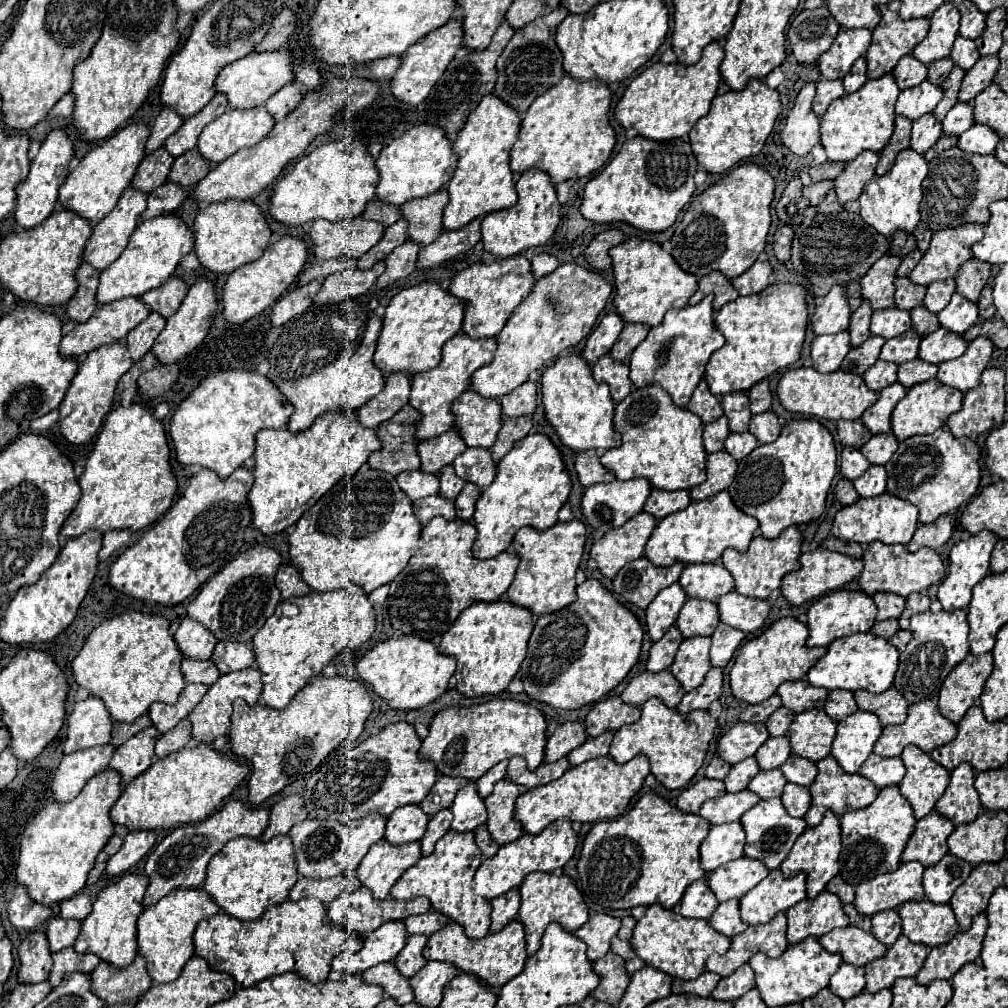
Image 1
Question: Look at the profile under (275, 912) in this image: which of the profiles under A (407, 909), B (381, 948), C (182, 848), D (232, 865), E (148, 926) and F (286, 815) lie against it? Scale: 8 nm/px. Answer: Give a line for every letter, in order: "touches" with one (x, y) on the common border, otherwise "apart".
A: touches (341, 924)
B: touches (346, 952)
C: apart
D: touches (256, 917)
E: touches (195, 929)
F: apart

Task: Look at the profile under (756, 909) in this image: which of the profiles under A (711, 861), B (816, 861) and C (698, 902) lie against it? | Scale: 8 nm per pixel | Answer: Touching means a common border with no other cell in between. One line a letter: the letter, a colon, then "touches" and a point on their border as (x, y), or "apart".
A: apart
B: touches (794, 875)
C: apart

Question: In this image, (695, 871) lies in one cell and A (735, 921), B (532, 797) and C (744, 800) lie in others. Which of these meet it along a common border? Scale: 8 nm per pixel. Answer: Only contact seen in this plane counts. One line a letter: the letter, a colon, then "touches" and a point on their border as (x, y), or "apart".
A: apart
B: touches (611, 819)
C: touches (704, 818)

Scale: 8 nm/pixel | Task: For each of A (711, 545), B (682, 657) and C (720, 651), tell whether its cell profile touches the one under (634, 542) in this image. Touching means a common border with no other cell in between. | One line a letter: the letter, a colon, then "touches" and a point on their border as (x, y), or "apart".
A: touches (649, 537)
B: apart
C: apart

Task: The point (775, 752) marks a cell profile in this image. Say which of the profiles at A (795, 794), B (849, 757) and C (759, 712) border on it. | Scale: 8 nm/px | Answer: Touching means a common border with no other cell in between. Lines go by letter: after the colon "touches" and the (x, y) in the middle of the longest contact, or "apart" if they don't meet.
A: apart
B: apart
C: apart

